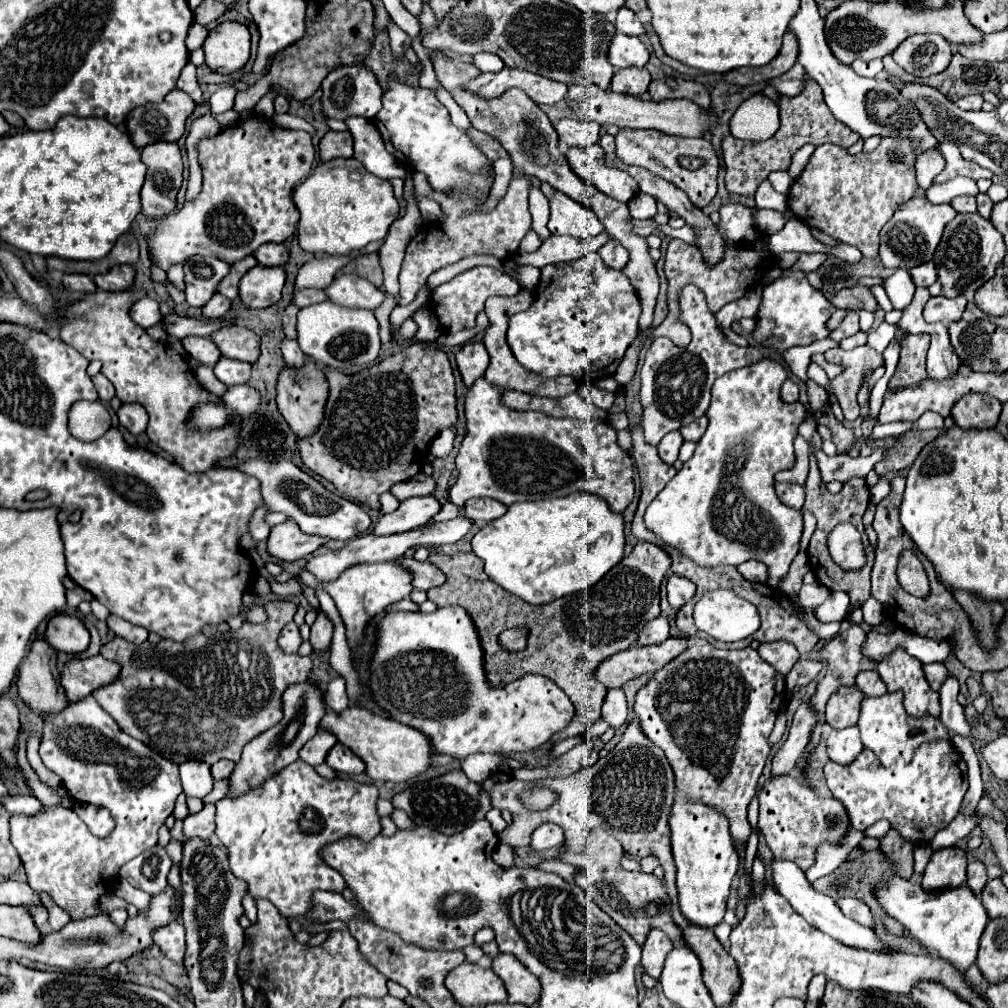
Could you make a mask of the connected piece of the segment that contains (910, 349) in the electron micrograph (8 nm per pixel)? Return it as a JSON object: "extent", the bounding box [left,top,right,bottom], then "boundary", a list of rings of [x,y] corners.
{"extent":[889,336,929,388],"boundary":[[[905,336],[901,342],[901,358],[897,370],[889,382],[889,388],[907,388],[915,386],[927,378],[925,358],[929,350],[929,336]]]}

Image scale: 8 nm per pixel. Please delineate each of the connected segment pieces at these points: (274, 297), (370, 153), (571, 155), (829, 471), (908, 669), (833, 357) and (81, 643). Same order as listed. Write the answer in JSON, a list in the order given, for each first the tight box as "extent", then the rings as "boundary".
[{"extent":[239,266,285,308],"boundary":[[[255,266],[249,270],[239,284],[239,296],[249,308],[267,308],[281,298],[281,290],[285,284],[285,268],[283,266]]]},{"extent":[345,116,407,180],"boundary":[[[351,116],[345,120],[349,132],[355,140],[355,158],[375,176],[391,180],[391,178],[405,178],[407,170],[399,162],[395,162],[389,152],[385,150],[385,144],[381,140],[381,134],[377,132],[375,124],[361,116]]]},{"extent":[567,144,639,202],"boundary":[[[599,144],[589,148],[569,148],[567,160],[581,180],[591,182],[599,192],[619,202],[629,202],[639,192],[637,182],[625,170],[609,168],[605,164],[605,152]]]},{"extent":[815,448,883,482],"boundary":[[[875,448],[871,456],[827,456],[823,450],[815,450],[815,458],[817,458],[817,466],[821,472],[821,480],[827,482],[847,482],[855,476],[865,478],[867,472],[875,466],[875,462],[879,462],[883,458],[883,448]]]},{"extent":[877,650,939,716],"boundary":[[[895,650],[877,666],[877,672],[887,686],[887,692],[903,692],[903,706],[909,716],[939,716],[939,694],[929,688],[923,664],[905,650]]]},{"extent":[807,346,885,420],"boundary":[[[857,346],[855,350],[841,350],[841,348],[835,348],[835,350],[827,350],[825,352],[825,360],[827,362],[837,362],[837,364],[843,364],[845,370],[843,374],[839,374],[835,380],[827,380],[825,376],[825,370],[817,364],[809,364],[807,368],[807,376],[809,380],[817,382],[819,386],[823,386],[825,390],[831,388],[833,396],[837,398],[839,406],[843,406],[843,414],[845,414],[845,420],[855,420],[857,418],[857,412],[859,412],[859,404],[857,404],[857,392],[863,384],[863,378],[865,378],[865,372],[867,370],[875,370],[875,366],[883,366],[885,360],[881,354],[877,354],[871,346]]]},{"extent":[45,614,89,654],"boundary":[[[73,614],[53,616],[47,624],[45,638],[57,652],[67,654],[79,654],[89,646],[89,630],[83,620]]]}]

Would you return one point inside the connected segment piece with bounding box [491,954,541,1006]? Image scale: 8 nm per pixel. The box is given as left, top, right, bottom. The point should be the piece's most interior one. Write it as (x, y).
(523, 987)

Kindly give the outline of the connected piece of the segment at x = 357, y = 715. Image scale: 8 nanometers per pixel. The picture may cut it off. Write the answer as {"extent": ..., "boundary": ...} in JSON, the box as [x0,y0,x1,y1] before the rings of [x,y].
{"extent":[319,706,431,782],"boundary":[[[325,706],[325,716],[321,718],[319,728],[333,732],[341,744],[349,746],[349,750],[353,750],[367,764],[365,772],[373,780],[405,782],[431,766],[431,748],[419,730],[405,726],[393,718],[377,716],[365,708],[349,706],[341,712],[333,712],[329,706]]]}

